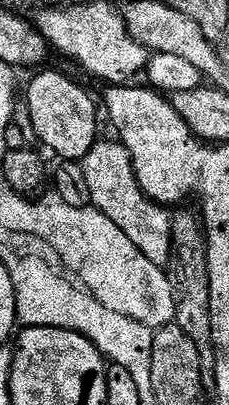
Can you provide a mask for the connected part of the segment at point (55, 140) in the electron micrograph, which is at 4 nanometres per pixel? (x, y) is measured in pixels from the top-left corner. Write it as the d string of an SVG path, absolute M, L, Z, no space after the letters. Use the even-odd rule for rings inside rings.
M43 71L36 73L41 73L41 75L36 75L29 81L28 96L26 96L36 138L41 144L44 142L60 159L83 161L86 153L90 153L90 149L98 142L98 135L96 135L96 103L92 100L91 93L86 88L79 87L70 76L63 75L60 71Z

